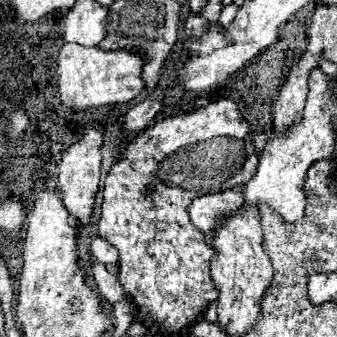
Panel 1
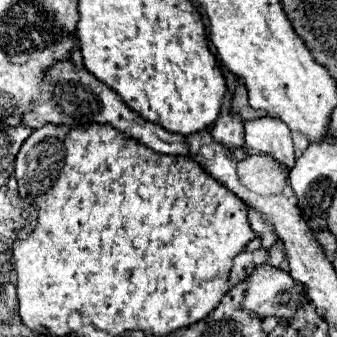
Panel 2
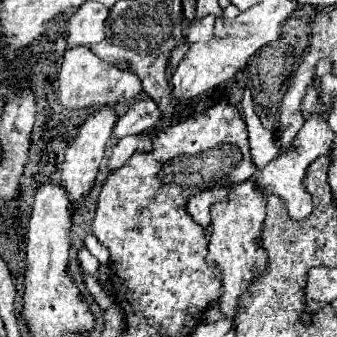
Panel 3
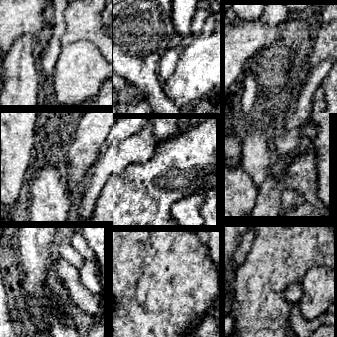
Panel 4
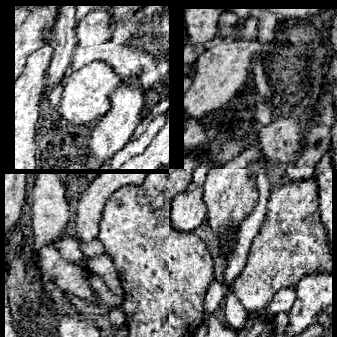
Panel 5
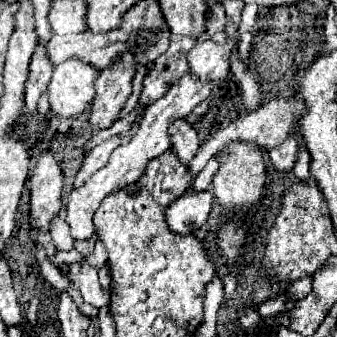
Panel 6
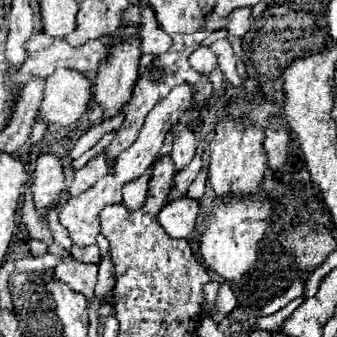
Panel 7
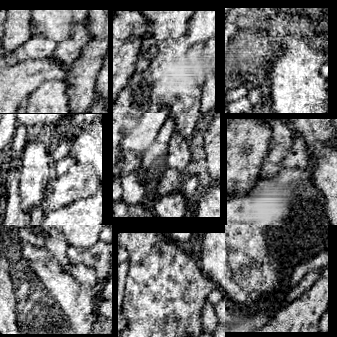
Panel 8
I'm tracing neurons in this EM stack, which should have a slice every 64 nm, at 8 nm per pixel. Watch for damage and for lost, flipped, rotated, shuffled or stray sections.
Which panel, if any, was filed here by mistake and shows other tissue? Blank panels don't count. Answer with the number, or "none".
2

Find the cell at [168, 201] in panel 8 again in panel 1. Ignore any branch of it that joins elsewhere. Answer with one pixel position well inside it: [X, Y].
[205, 211]

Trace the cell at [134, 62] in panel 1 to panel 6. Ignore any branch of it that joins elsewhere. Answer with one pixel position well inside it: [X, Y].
[71, 90]

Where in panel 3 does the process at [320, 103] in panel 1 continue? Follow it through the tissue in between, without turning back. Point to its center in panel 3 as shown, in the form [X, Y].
[285, 177]

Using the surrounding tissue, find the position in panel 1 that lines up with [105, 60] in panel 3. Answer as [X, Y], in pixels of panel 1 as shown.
[100, 58]

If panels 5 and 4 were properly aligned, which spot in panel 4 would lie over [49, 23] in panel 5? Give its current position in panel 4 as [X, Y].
[26, 3]

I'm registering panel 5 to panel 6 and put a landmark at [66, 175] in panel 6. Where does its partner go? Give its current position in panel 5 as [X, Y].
[66, 181]

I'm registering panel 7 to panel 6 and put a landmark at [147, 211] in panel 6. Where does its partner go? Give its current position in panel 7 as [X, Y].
[144, 214]

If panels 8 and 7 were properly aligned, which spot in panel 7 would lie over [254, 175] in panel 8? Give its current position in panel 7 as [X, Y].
[251, 167]

